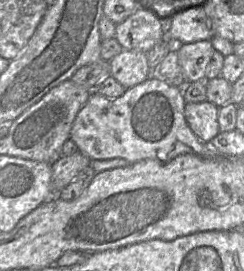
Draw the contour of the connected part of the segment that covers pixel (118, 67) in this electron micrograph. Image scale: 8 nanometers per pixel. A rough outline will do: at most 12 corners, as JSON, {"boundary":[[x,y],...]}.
{"boundary":[[122,50],[109,74],[125,89],[149,78],[146,53]]}

